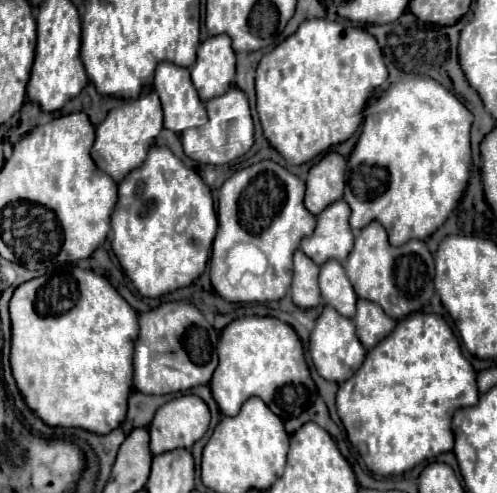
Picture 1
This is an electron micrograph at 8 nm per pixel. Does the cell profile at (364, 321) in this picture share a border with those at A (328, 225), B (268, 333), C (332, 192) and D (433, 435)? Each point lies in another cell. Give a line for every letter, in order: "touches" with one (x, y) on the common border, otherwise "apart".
A: apart
B: apart
C: apart
D: touches (384, 338)

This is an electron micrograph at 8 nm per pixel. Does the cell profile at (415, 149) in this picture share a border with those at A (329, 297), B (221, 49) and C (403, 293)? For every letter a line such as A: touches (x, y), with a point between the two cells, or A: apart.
A: apart
B: apart
C: touches (388, 234)

